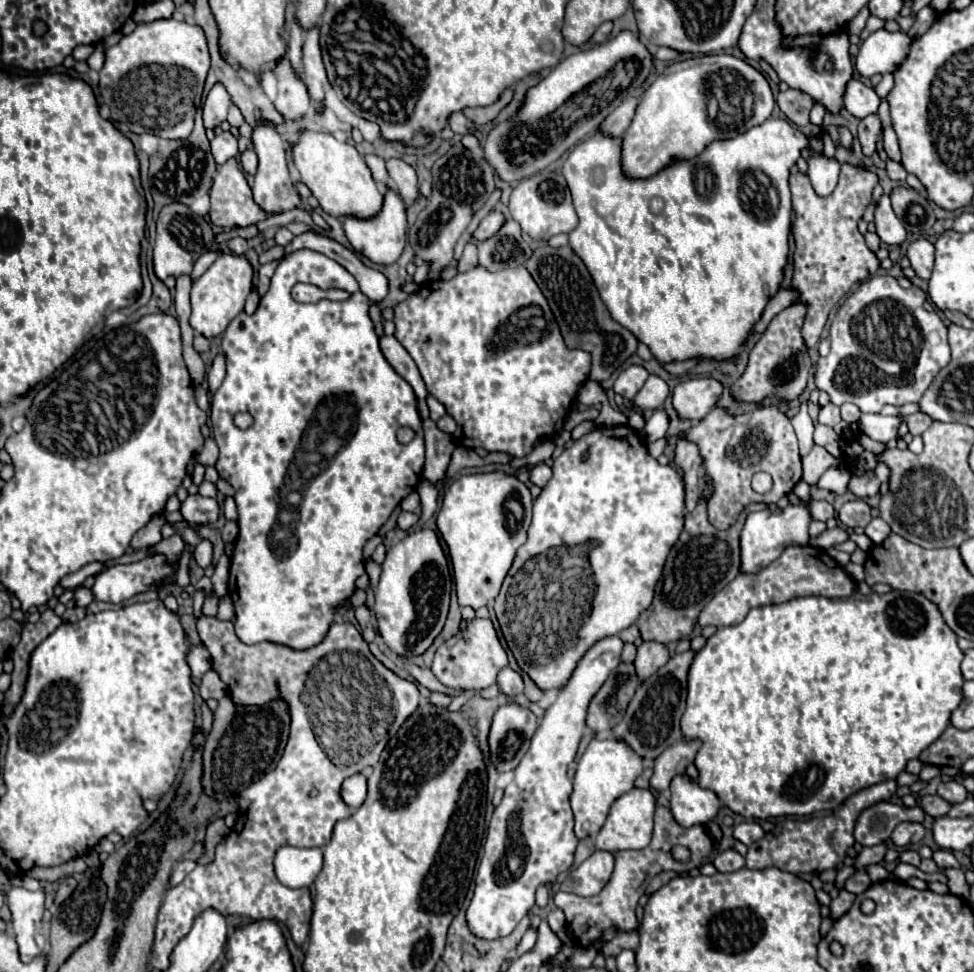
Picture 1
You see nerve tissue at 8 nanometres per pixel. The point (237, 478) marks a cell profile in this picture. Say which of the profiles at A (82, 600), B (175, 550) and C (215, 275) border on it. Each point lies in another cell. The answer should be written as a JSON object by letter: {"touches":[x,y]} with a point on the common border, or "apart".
{"A":"apart","B":"apart","C":{"touches":[229,323]}}

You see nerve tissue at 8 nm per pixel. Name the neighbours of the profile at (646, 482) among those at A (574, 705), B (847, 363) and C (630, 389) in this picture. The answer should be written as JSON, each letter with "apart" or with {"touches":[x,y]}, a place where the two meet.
{"A":{"touches":[582,657]},"B":"apart","C":"apart"}

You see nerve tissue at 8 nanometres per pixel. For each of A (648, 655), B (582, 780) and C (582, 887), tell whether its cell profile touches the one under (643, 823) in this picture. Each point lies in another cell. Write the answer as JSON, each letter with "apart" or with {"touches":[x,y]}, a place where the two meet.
{"A":"apart","B":{"touches":[609,810]},"C":{"touches":[605,849]}}

